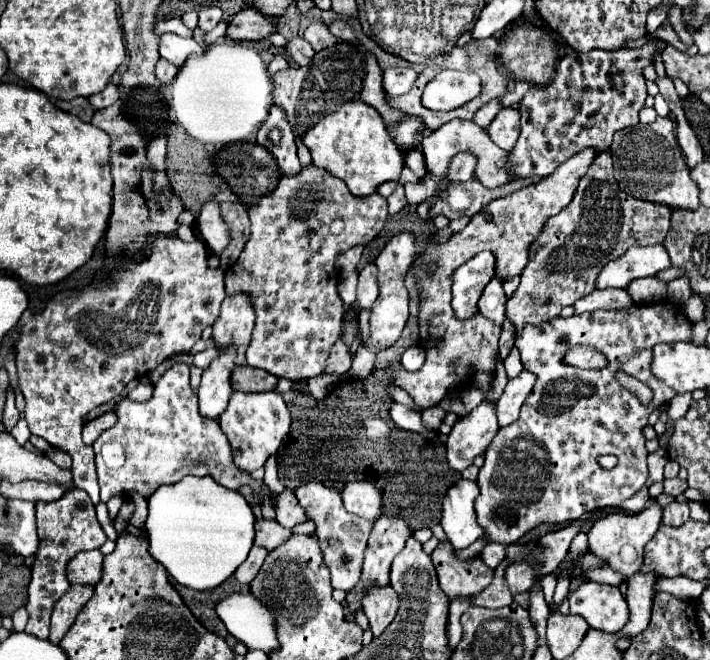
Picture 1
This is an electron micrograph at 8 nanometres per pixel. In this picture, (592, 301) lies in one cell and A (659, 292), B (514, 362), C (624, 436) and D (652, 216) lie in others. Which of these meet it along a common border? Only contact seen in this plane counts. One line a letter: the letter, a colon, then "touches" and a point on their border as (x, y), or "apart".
A: touches (630, 296)
B: apart
C: touches (605, 309)
D: touches (583, 296)

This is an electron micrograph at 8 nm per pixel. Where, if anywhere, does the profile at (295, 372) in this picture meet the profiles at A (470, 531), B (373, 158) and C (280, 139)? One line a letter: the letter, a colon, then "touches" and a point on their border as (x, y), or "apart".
A: apart
B: touches (341, 180)
C: touches (292, 175)

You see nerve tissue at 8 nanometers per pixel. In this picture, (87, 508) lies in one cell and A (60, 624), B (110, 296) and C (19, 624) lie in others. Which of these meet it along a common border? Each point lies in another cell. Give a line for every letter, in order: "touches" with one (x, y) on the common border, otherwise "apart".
A: touches (52, 612)
B: touches (85, 492)
C: touches (27, 619)

